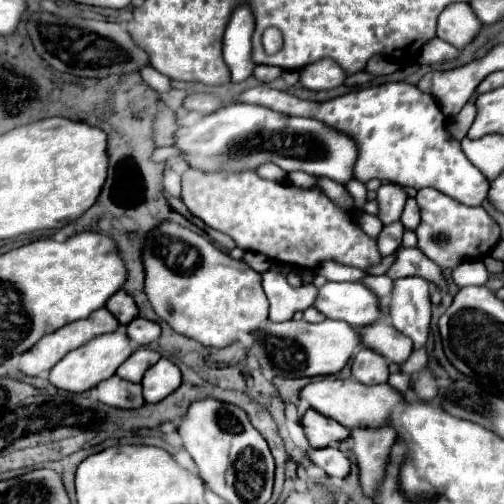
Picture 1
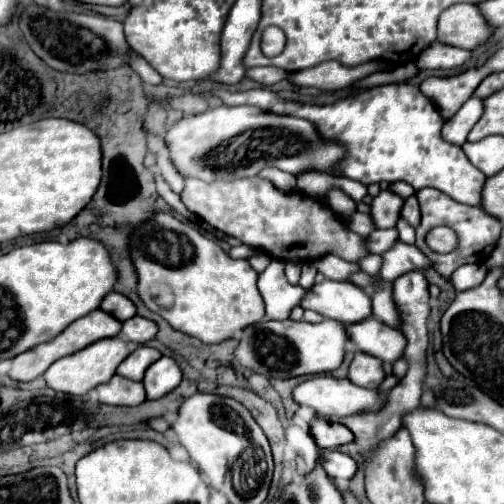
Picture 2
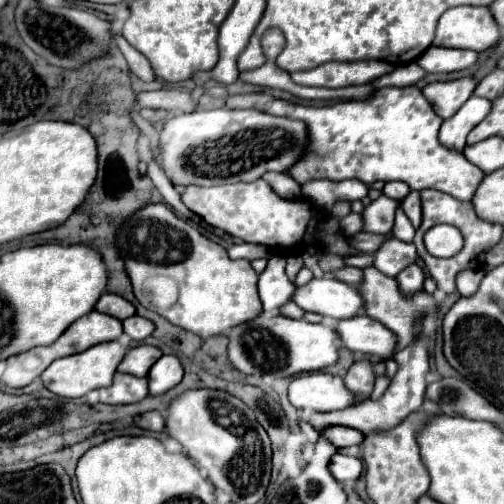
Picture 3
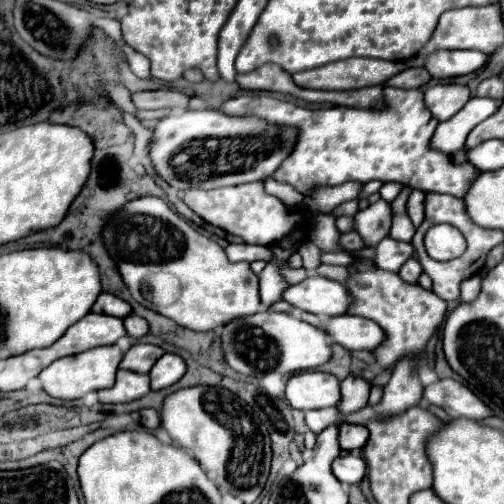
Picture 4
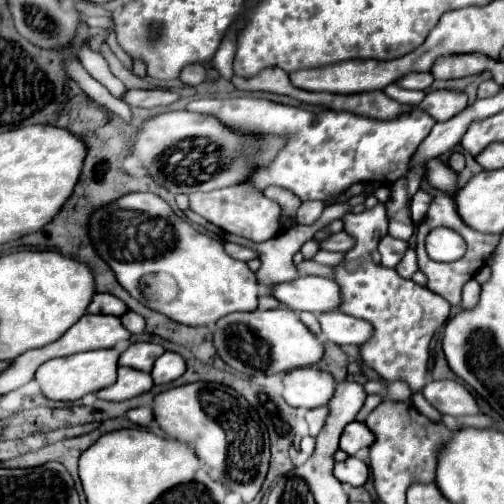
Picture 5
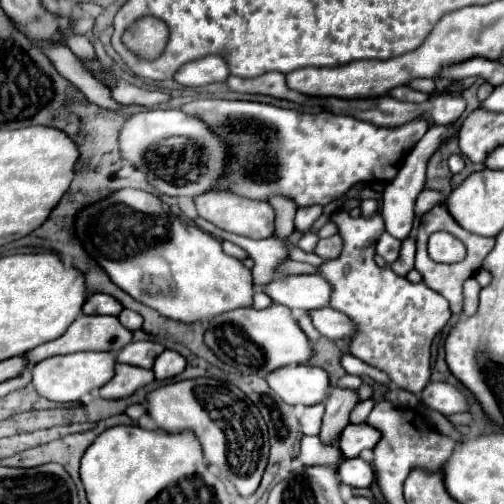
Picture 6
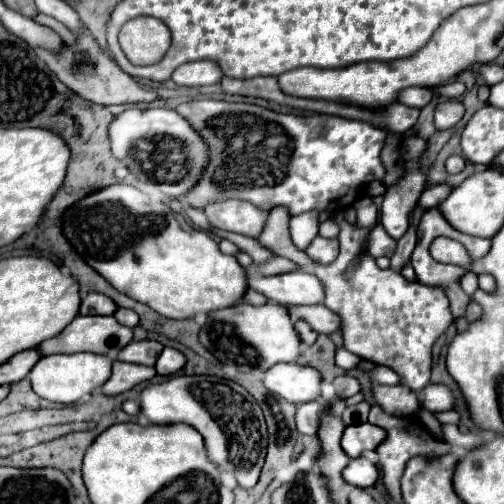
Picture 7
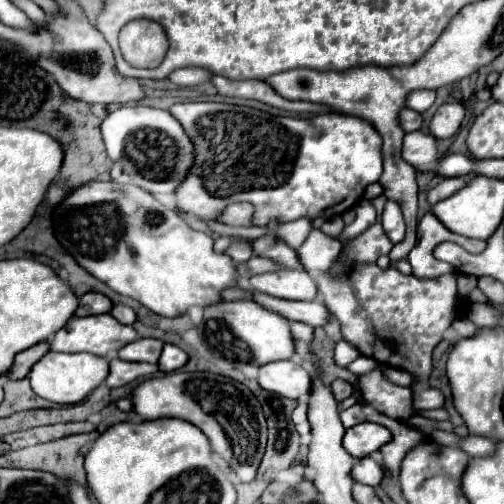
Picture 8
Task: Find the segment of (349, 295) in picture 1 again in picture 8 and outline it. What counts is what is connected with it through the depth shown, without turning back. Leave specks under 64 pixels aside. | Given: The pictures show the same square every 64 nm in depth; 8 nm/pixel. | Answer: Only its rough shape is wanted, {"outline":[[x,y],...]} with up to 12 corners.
{"outline":[[308,272],[252,276],[250,288],[284,300],[316,300]]}

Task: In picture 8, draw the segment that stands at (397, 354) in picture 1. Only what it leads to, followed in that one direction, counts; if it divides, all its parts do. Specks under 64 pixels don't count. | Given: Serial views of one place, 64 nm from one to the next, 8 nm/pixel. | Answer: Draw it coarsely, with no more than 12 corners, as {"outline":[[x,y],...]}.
{"outline":[[254,292],[254,302],[288,318],[322,328],[330,312],[322,302],[280,300]]}

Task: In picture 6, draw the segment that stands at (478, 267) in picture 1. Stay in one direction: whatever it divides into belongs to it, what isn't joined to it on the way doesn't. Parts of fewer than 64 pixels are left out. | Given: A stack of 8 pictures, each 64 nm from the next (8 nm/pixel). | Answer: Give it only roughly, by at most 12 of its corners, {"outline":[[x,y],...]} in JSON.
{"outline":[[474,278],[464,282],[464,316],[478,310],[480,284]]}

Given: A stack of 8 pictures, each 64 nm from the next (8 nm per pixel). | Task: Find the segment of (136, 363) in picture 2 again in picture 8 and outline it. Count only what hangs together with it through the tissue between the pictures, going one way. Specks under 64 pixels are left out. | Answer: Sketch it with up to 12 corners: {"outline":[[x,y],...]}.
{"outline":[[140,338],[118,352],[128,362],[156,364],[162,340]]}

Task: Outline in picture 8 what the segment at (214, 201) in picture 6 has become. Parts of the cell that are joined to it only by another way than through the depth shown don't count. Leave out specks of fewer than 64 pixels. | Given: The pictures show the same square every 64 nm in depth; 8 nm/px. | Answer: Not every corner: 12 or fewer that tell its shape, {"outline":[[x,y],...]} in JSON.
{"outline":[[228,204],[216,222],[226,226],[254,226],[252,204]]}

